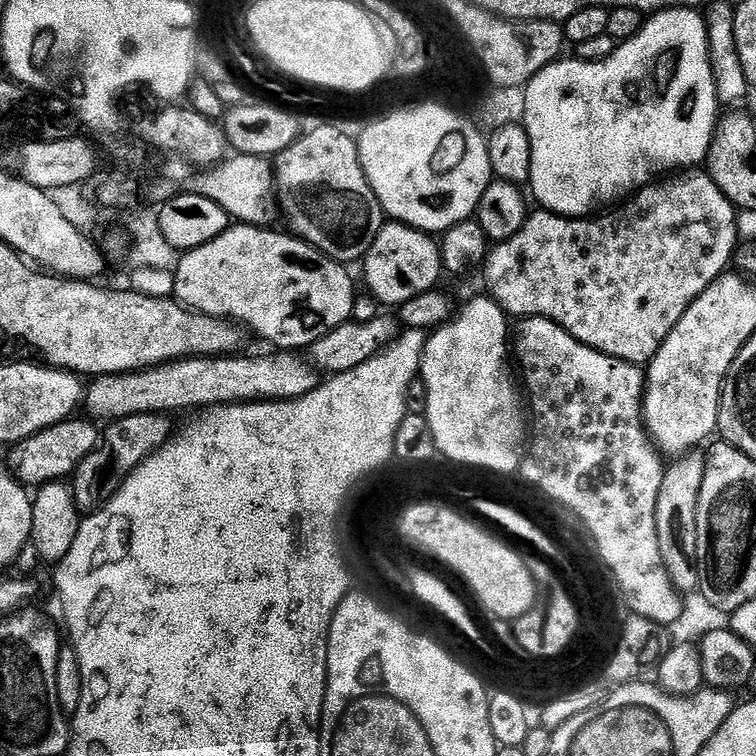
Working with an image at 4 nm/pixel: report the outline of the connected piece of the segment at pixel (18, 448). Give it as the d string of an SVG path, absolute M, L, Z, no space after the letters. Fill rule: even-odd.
M69 418L34 434L11 449L11 467L21 484L39 486L63 481L96 447L101 447L102 432L95 428L91 419ZM92 424L94 425L92 425ZM33 484L33 485L32 485Z

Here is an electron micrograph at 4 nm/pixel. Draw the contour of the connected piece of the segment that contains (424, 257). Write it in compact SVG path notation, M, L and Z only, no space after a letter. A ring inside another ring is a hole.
M388 222L378 234L378 238L374 238L368 255L362 261L362 267L364 280L368 283L367 291L381 305L399 306L418 294L433 291L439 285L436 283L440 276L442 277L440 245L429 233L421 232L419 228Z

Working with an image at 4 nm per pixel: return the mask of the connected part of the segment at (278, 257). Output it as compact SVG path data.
M230 226L218 238L197 248L189 248L181 255L173 271L173 297L195 313L227 322L237 320L250 331L257 332L262 339L277 344L277 349L307 350L311 344L318 342L318 338L352 320L354 291L352 292L352 280L348 277L349 269L339 260L332 260L313 248L303 238L283 236L280 232L272 231L276 230Z

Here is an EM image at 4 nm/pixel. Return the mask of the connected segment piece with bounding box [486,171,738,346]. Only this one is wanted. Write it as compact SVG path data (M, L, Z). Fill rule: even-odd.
M703 171L699 172L697 176L692 176L691 179L675 179L673 184L666 184L661 188L652 187L652 191L644 193L644 196L640 197L640 200L632 207L625 209L613 219L603 220L603 223L598 225L578 224L574 218L557 216L554 212L536 210L529 215L522 230L518 230L518 234L514 234L514 238L499 241L489 251L486 261L489 288L487 291L490 293L491 299L495 300L512 318L515 316L520 316L519 318L540 316L540 308L588 308L588 320L604 320L604 316L608 316L608 312L604 312L604 308L616 308L616 316L628 316L628 308L632 308L632 312L648 312L648 308L656 308L656 316L644 316L644 320L656 320L656 344L662 346L662 342L666 342L670 330L674 330L674 326L678 326L682 314L686 314L688 307L717 278L725 275L726 269L733 263L733 256L738 249L737 215L736 205L724 197L720 187L712 181L711 176Z

